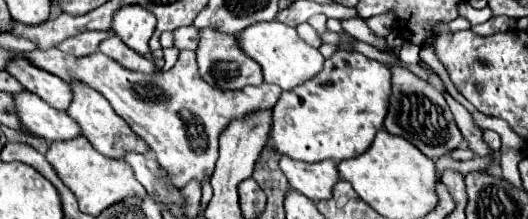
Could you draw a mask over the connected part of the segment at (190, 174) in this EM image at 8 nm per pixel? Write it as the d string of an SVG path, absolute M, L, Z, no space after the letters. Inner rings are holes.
M52 48L34 50L26 56L32 58L36 66L60 76L62 80L82 80L104 94L116 114L122 116L126 124L150 146L158 164L168 170L168 178L176 188L184 188L192 180L200 184L210 180L218 158L218 136L222 130L232 120L244 120L250 112L272 108L282 92L278 86L266 82L262 86L246 86L242 90L212 88L200 78L194 52L180 52L174 66L156 74L154 80L140 80L140 72L124 70L102 52L76 58Z

